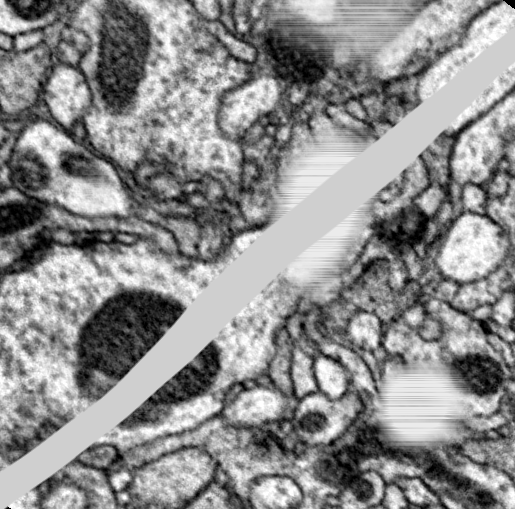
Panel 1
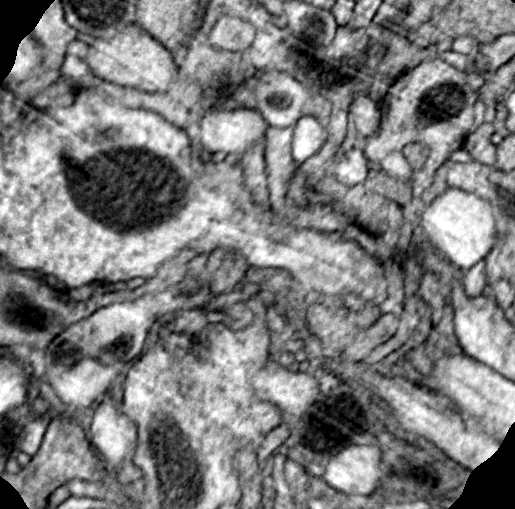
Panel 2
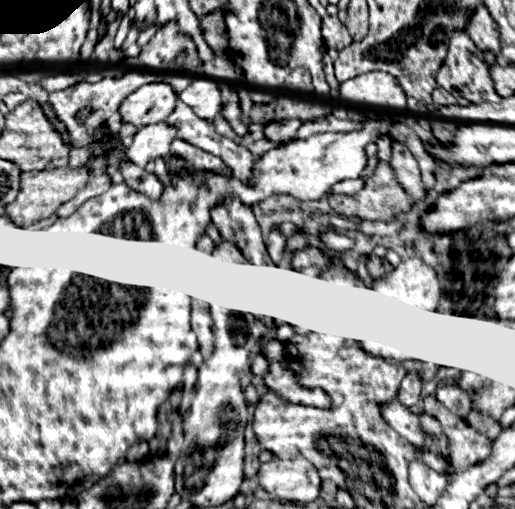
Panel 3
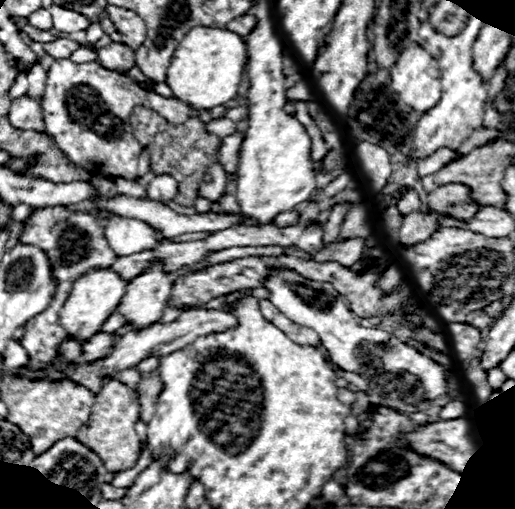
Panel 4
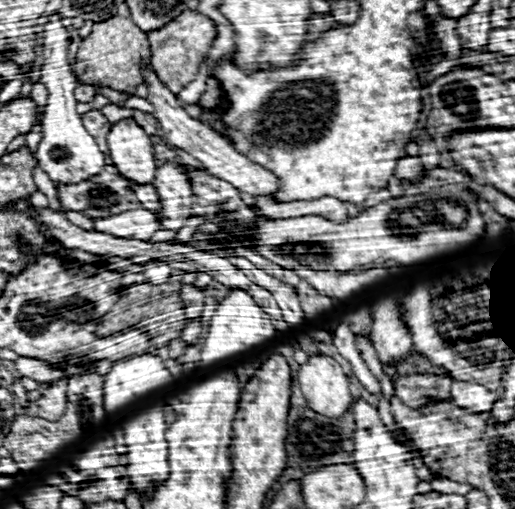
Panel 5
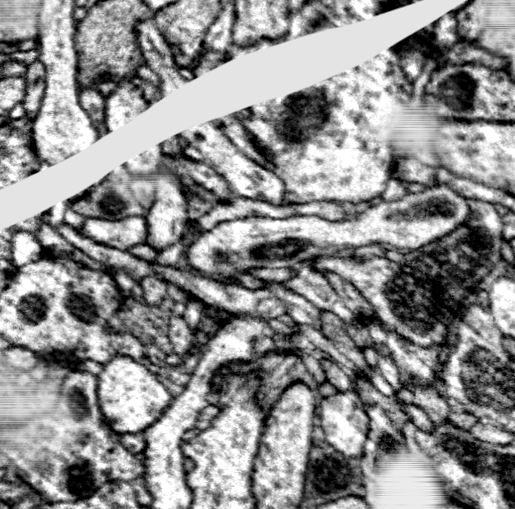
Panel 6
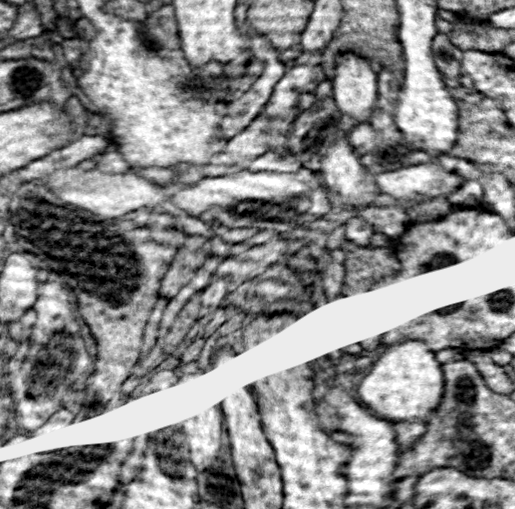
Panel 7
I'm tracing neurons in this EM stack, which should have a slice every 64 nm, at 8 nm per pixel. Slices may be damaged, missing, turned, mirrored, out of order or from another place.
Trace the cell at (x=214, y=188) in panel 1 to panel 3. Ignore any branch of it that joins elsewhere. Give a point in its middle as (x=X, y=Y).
(x=307, y=264)

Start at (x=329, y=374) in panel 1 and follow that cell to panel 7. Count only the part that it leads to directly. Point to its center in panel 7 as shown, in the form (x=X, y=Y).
(x=418, y=183)

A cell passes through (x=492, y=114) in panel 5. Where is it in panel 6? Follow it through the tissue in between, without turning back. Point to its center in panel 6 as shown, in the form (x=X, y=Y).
(x=460, y=93)

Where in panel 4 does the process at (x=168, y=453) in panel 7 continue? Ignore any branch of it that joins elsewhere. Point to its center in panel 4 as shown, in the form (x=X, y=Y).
(x=460, y=110)

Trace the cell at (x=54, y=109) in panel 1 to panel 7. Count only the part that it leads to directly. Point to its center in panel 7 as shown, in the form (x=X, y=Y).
(x=15, y=292)

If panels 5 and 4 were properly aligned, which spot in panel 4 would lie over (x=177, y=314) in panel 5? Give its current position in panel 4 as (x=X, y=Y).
(x=201, y=153)

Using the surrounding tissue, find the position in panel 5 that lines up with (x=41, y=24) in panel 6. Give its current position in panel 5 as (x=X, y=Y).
(x=42, y=48)

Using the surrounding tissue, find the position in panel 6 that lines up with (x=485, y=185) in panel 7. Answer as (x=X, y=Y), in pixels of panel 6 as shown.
(x=37, y=238)

